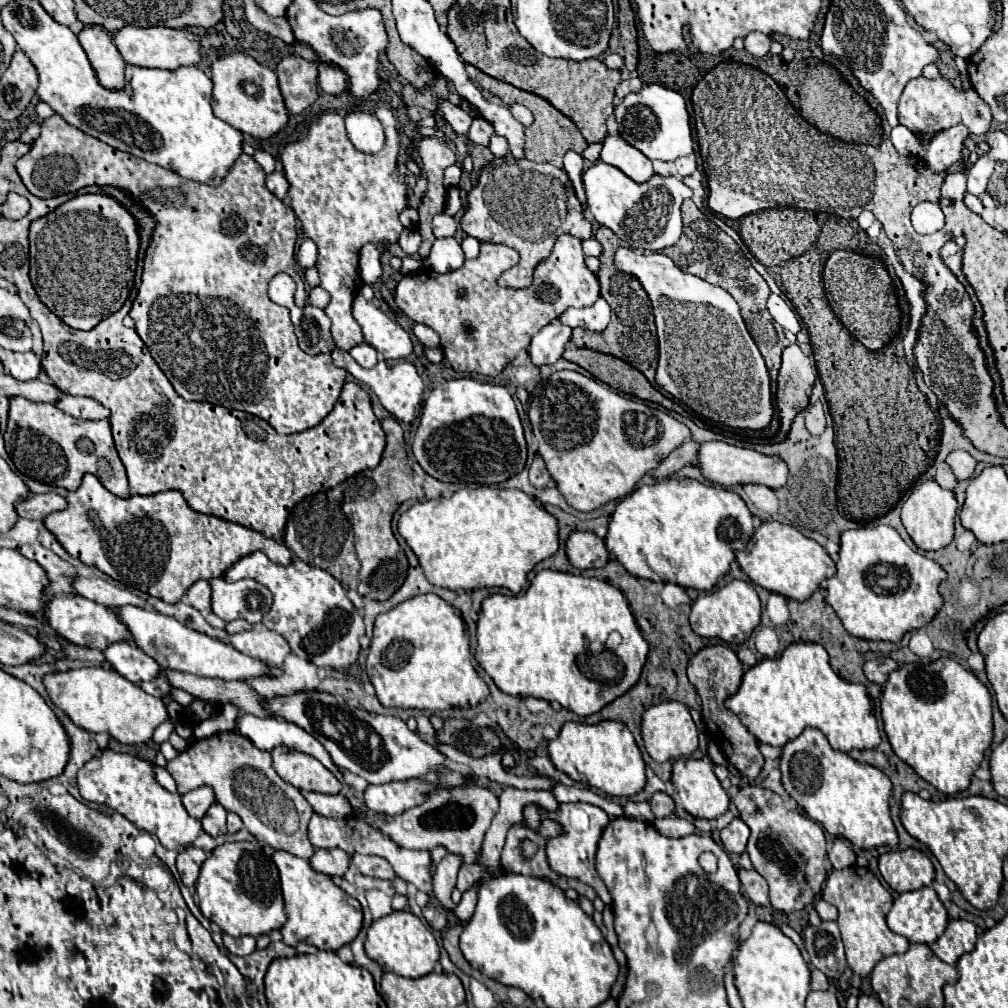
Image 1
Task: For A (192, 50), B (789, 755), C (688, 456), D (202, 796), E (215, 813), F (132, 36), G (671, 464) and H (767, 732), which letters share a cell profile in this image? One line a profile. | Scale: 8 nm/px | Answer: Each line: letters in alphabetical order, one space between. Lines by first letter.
A F
B
C G
D
E
H

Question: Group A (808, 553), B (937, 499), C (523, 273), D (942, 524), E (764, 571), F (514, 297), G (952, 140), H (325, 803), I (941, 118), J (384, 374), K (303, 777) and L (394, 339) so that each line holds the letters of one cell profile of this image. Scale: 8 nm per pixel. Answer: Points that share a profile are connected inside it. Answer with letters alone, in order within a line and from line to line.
A E
B D
C
F
G
H
I
J
K
L

